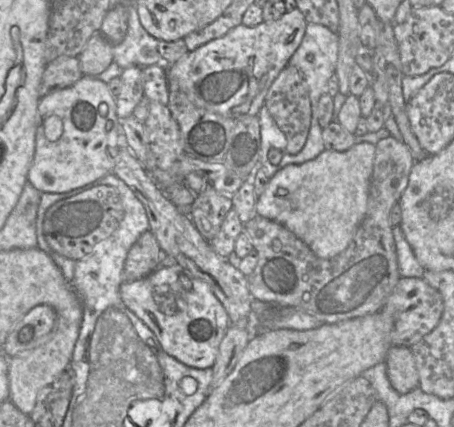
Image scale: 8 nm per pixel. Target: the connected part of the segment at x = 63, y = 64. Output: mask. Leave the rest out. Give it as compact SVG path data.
M60 56L47 64L40 87L40 98L75 84L83 73L78 57Z

